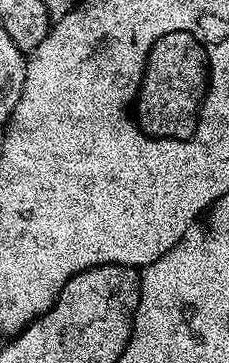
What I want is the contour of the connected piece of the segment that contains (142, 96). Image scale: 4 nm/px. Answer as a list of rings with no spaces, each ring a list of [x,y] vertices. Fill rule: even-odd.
[[[188,30],[168,32],[152,45],[135,102],[135,117],[146,134],[157,138],[189,138],[197,129],[197,113],[209,81],[209,59],[197,37]]]

